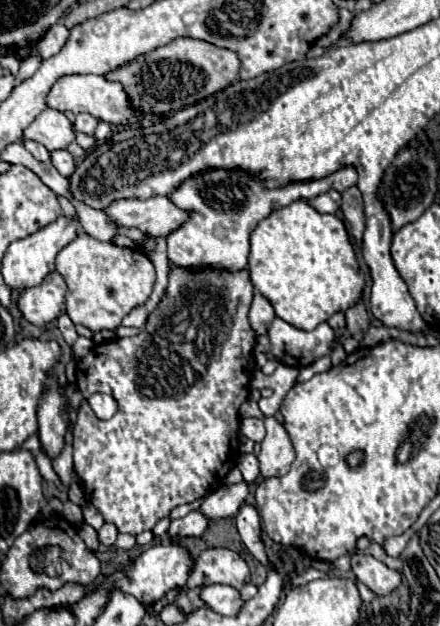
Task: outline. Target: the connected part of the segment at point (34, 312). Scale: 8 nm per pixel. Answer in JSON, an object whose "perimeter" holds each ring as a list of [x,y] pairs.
{"perimeter":[[[53,271],[41,285],[25,289],[17,301],[17,307],[29,323],[41,327],[65,311],[65,289],[63,277]]]}

